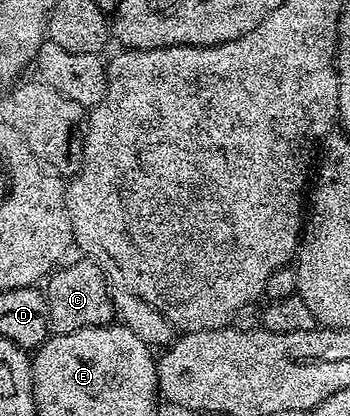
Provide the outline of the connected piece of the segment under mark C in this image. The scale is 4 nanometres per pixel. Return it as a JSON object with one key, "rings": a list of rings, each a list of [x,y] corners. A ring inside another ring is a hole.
{"rings":[[[88,258],[80,259],[74,264],[66,263],[58,267],[44,285],[43,291],[49,311],[49,330],[54,336],[71,334],[85,327],[99,327],[114,323],[115,309],[113,296],[111,291],[109,292],[110,281],[96,262]]]}

